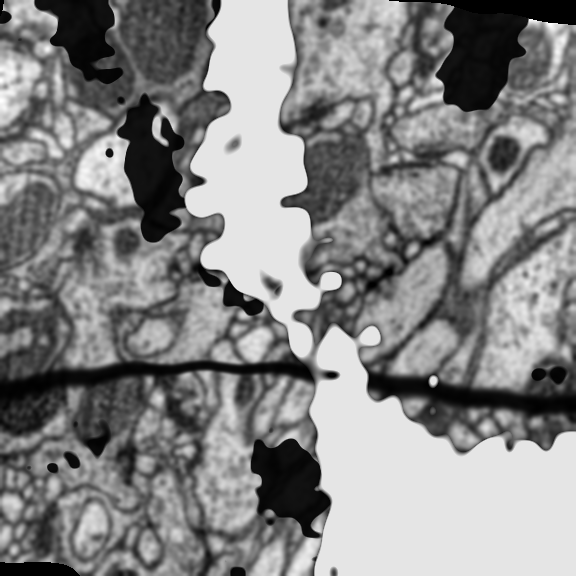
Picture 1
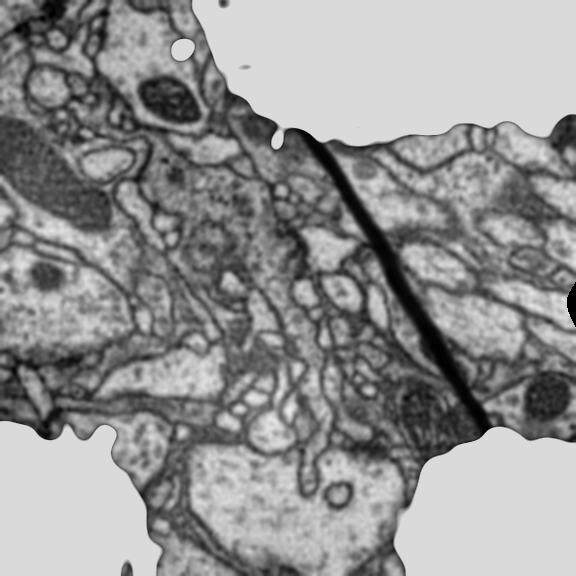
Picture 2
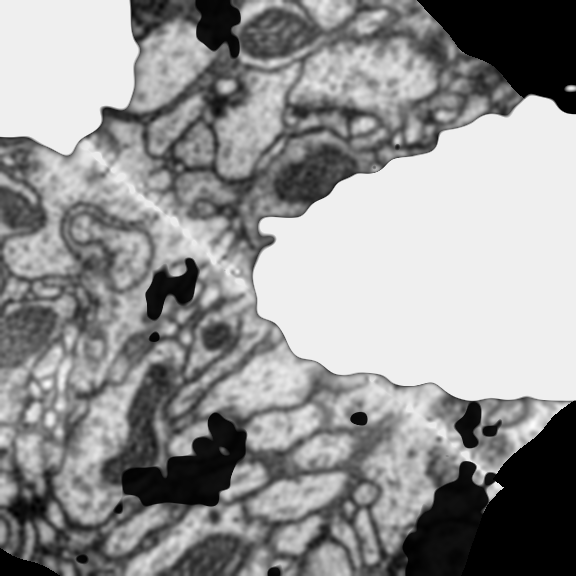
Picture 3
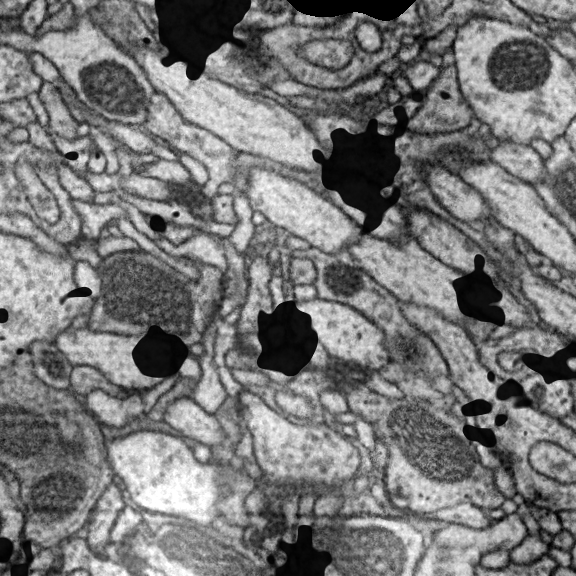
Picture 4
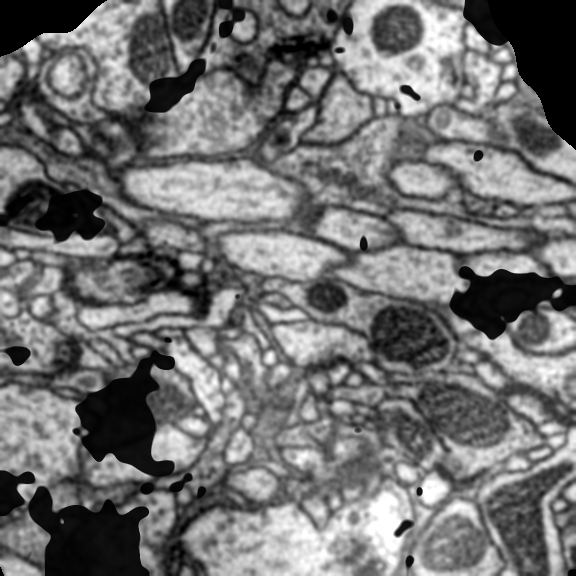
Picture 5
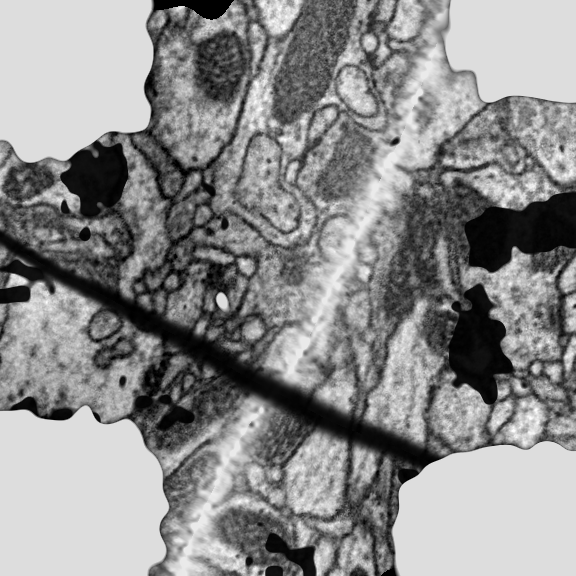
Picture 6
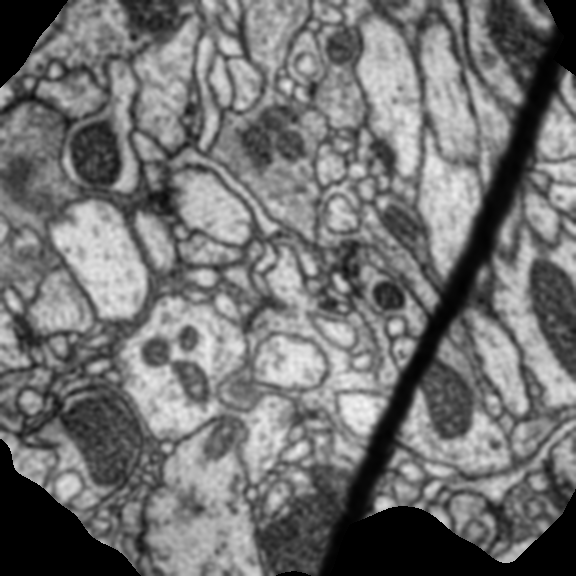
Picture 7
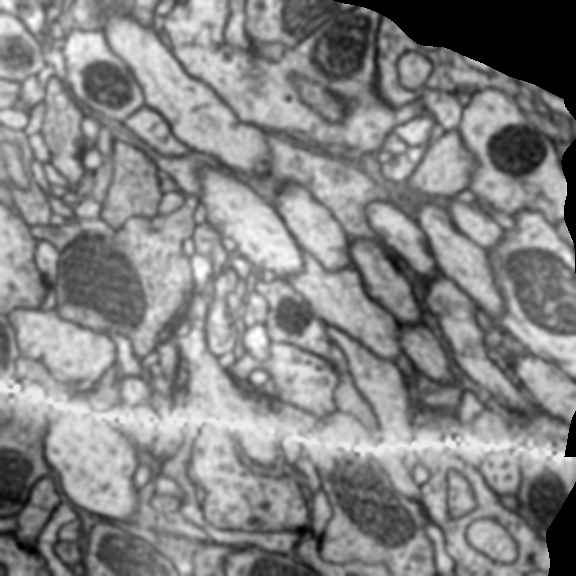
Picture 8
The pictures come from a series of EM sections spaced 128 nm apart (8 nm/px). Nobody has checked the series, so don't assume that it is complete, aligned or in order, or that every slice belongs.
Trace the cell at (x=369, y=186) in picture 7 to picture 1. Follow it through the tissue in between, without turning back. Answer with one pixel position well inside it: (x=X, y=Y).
(x=346, y=292)

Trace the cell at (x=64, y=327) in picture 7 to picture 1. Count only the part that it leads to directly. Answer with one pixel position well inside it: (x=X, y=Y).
(x=88, y=121)

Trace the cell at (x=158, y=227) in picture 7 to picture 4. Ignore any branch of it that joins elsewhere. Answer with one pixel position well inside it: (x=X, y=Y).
(x=186, y=415)

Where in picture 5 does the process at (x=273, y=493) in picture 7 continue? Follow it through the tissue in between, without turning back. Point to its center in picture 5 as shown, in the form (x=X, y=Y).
(x=479, y=431)

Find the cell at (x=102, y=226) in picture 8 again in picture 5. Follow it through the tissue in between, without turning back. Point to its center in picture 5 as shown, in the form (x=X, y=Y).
(x=203, y=339)

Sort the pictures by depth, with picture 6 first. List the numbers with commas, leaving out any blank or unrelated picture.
6, 2, 5, 4, 8, 1, 3, 7

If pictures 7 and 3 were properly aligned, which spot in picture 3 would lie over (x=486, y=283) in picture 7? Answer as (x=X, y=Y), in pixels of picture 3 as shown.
(x=241, y=483)

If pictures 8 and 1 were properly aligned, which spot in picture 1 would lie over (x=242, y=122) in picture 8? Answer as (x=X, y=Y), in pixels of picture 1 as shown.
(x=480, y=309)

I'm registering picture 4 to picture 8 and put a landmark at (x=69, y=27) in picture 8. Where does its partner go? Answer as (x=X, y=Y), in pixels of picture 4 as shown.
(x=55, y=38)

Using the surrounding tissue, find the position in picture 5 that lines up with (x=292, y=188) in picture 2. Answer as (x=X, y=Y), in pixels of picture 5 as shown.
(x=200, y=248)

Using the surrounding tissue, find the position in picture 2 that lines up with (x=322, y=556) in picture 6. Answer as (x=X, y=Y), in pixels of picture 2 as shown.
(x=573, y=346)

